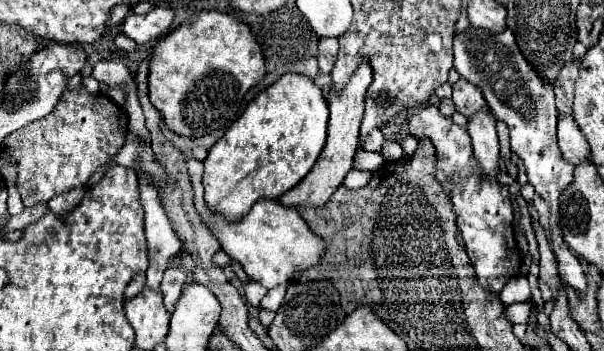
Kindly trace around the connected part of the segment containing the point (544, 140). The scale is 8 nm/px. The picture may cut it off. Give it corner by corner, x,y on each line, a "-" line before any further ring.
468,27
464,33
456,35
454,37
454,69
460,73
460,77
480,87
490,107
490,113
498,121
504,121
508,125
510,147
522,159
524,169
528,173
528,183
532,183
536,193
540,193
540,197
548,201
550,205
552,251
558,261
558,273
570,287
584,293
586,277
580,267
580,261
568,249
558,229
558,197
570,185
574,167
570,167
570,163
560,155
560,149
556,143
558,111
554,103
552,83
544,83
544,79
540,79
540,75
536,75
536,71
528,67
524,55
520,55
520,49
516,47
516,41
510,29
494,35
478,27

